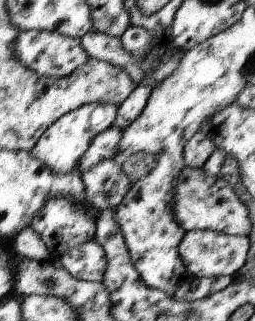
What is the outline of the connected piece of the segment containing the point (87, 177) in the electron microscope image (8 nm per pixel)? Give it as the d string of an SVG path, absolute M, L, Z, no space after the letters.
M115 159L103 160L80 174L89 205L99 211L115 209L133 184Z

